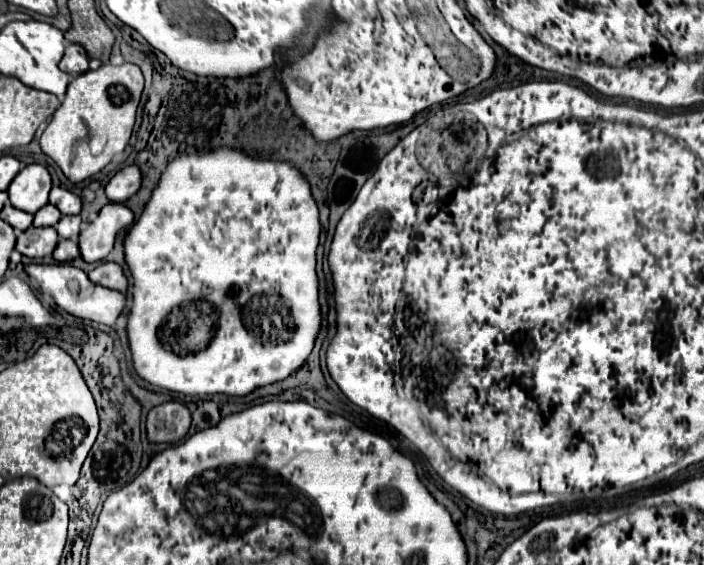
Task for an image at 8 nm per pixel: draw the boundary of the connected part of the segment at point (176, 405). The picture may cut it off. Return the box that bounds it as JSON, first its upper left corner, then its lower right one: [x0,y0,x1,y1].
[146,401,190,443]

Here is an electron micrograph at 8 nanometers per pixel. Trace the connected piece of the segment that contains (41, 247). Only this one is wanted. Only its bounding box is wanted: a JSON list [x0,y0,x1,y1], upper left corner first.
[16,227,58,259]

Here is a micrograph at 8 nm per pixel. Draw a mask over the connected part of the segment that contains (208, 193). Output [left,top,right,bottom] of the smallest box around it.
[124,149,320,397]

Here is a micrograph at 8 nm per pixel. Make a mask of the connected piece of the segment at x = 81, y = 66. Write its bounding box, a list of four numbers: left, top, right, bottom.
[60,45,88,75]

